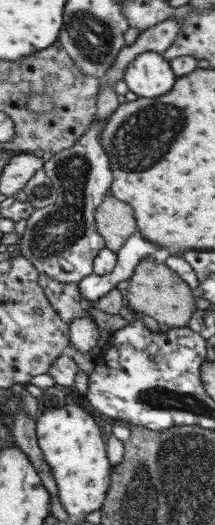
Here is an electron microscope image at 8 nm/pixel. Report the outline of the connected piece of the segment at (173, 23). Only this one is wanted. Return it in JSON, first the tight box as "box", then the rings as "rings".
{"box":[101,17,182,89],"rings":[[[168,17],[161,23],[154,25],[140,33],[140,36],[131,46],[121,50],[116,63],[109,68],[108,74],[101,78],[101,86],[106,83],[114,89],[119,80],[124,78],[124,70],[142,52],[154,52],[162,55],[176,40],[179,29],[182,28],[182,21]]]}

